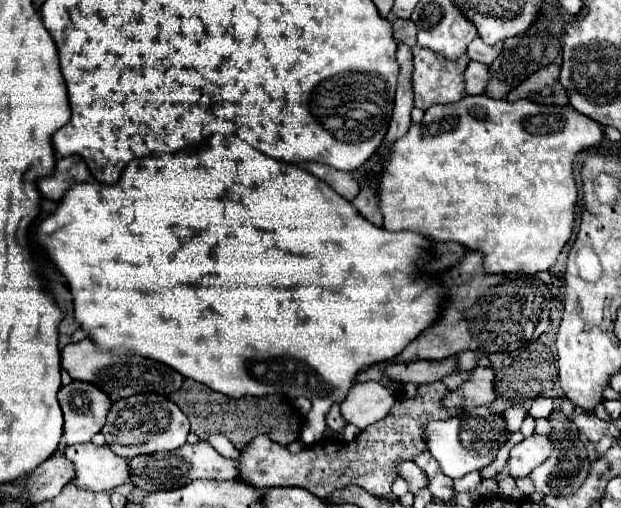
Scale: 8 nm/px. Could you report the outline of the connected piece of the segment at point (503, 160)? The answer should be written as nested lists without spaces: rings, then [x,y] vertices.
[[[487,95],[463,97],[451,105],[435,105],[427,109],[423,121],[419,125],[411,125],[405,137],[395,141],[395,149],[389,153],[389,165],[383,169],[383,185],[379,185],[379,199],[381,199],[381,213],[383,213],[383,227],[387,231],[417,231],[433,241],[457,241],[473,251],[485,253],[485,269],[491,273],[539,273],[547,271],[555,265],[557,255],[569,243],[573,235],[575,223],[575,207],[577,207],[577,183],[575,183],[575,157],[579,151],[599,147],[605,133],[603,127],[589,117],[583,117],[571,105],[541,105],[527,99],[519,99],[515,103],[507,99],[491,99]]]

